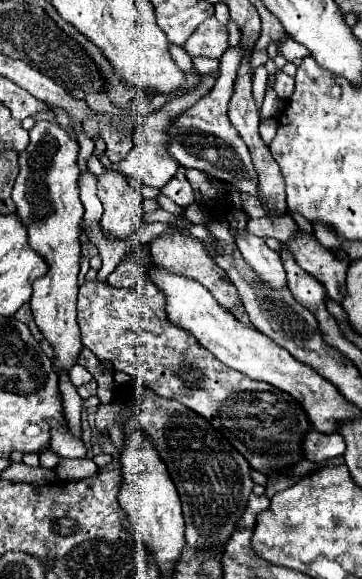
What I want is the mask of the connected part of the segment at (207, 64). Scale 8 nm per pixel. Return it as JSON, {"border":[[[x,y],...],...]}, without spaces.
{"border":[[[192,57],[192,63],[194,63],[194,67],[196,67],[196,71],[198,71],[200,75],[208,75],[208,73],[218,75],[218,71],[220,71],[220,61],[218,61],[218,59]]]}

